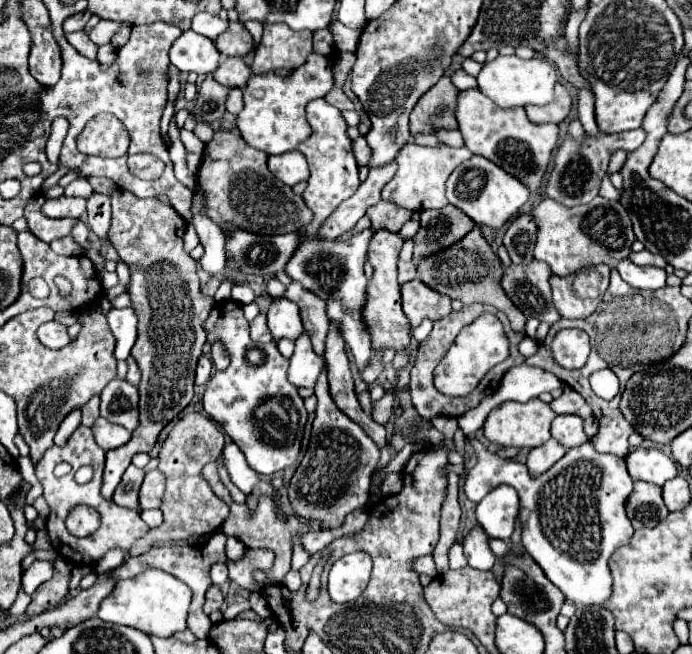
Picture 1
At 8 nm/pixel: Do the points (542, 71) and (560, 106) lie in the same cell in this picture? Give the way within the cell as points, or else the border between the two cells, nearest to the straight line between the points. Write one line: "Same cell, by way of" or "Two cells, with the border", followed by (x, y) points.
Two cells, with the border (524, 107), (529, 105), (543, 106), (549, 104), (553, 100), (555, 85), (561, 81)

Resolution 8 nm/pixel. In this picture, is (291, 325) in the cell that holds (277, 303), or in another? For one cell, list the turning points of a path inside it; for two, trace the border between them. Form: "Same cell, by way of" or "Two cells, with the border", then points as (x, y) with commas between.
Same cell, by way of (287, 313)

